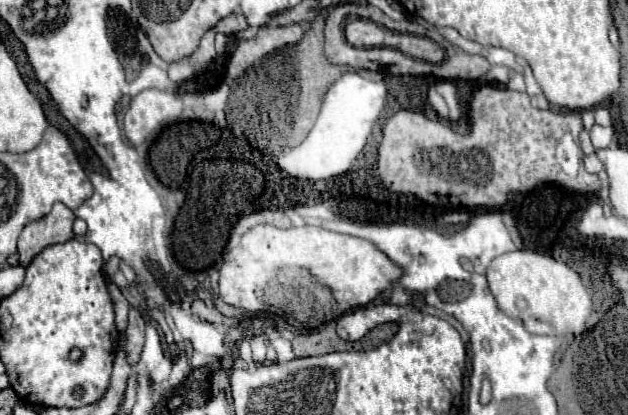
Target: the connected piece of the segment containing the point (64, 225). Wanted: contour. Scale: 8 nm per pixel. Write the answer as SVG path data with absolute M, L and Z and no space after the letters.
M57 202L45 218L27 224L17 242L17 252L21 256L19 264L27 266L33 260L33 256L37 256L49 244L67 242L75 238L73 220L75 220L73 210Z

